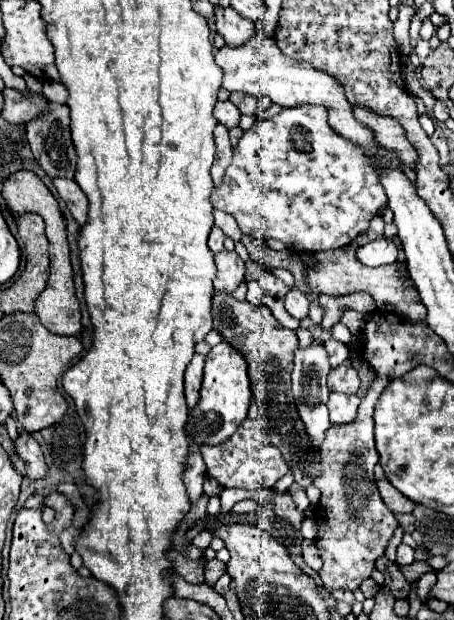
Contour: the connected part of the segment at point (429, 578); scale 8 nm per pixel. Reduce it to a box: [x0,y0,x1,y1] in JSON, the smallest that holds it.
[419,572,435,602]

